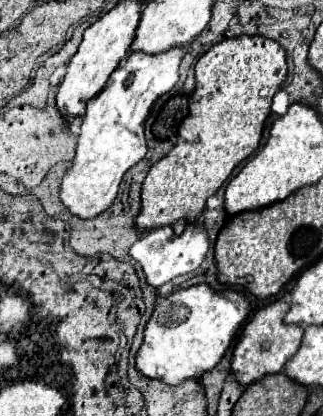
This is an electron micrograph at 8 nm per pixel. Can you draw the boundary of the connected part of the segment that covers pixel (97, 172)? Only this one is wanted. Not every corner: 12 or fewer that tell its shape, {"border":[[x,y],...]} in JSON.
{"border":[[188,45],[132,51],[88,101],[60,201],[90,219],[146,155]]}

